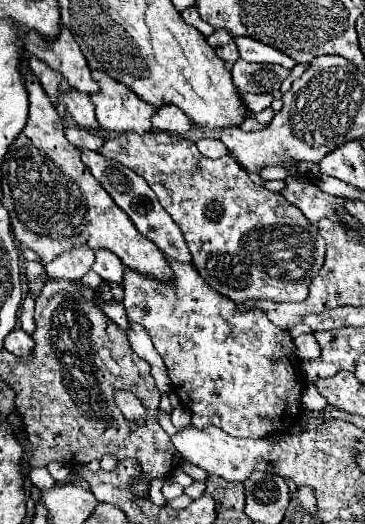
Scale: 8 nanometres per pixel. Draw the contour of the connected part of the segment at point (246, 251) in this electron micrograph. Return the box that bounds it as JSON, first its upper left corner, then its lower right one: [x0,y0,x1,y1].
[100,132,326,302]

